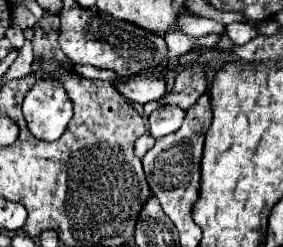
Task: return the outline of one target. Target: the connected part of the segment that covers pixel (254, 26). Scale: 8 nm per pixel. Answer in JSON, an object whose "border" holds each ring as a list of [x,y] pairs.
{"border":[[[240,22],[240,24],[230,24],[226,28],[226,34],[232,44],[246,44],[250,38],[256,38],[258,32],[258,22]]]}

